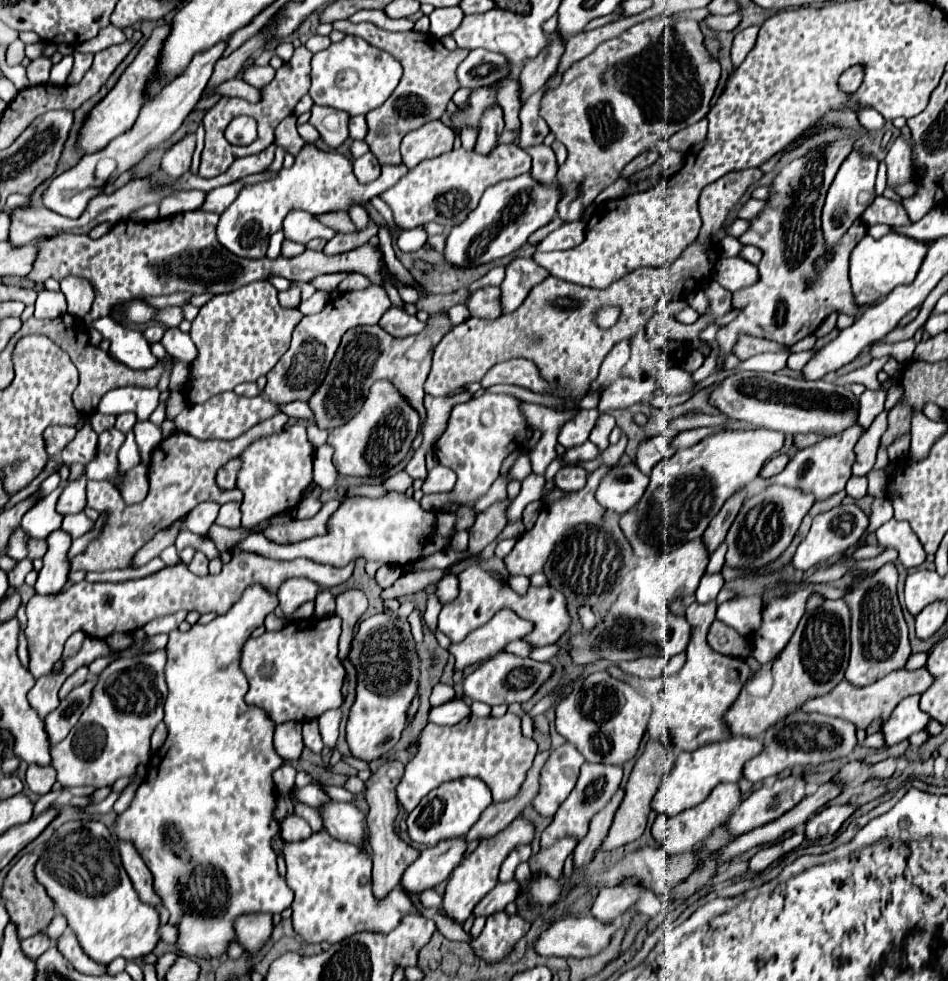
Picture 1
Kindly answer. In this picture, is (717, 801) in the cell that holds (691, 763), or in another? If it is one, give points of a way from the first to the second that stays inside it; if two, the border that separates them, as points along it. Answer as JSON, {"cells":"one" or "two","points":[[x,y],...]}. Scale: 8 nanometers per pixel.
{"cells":"two","points":[[658,814],[672,817],[681,811],[685,811],[685,809],[690,809],[705,801],[709,793],[717,785],[726,782],[737,784]]}

